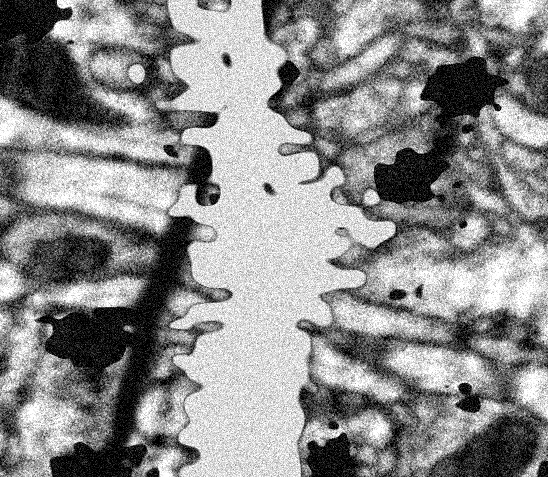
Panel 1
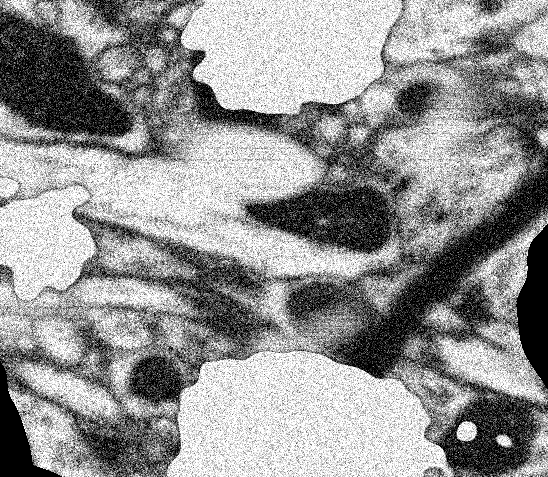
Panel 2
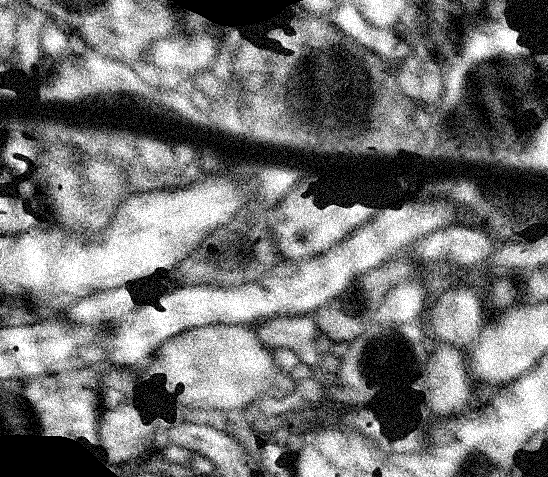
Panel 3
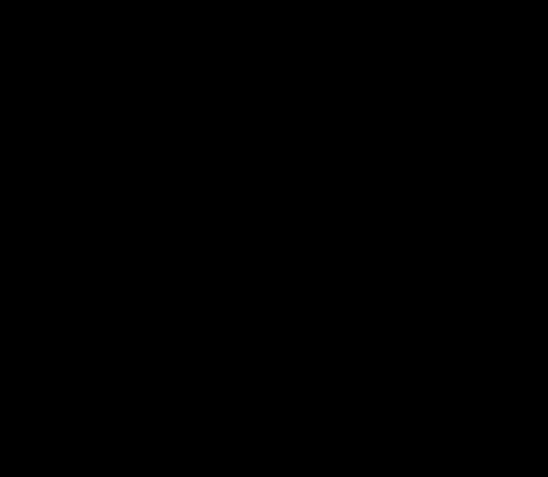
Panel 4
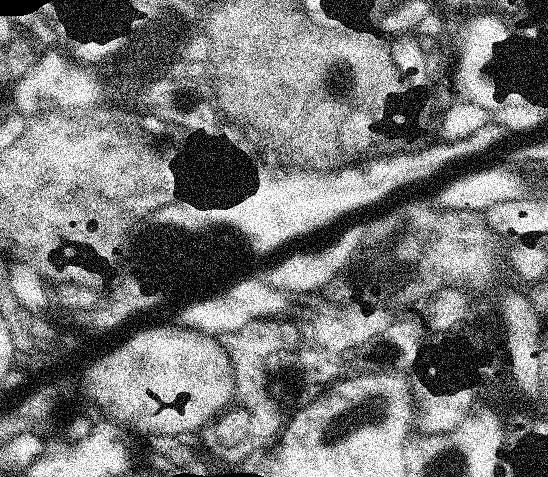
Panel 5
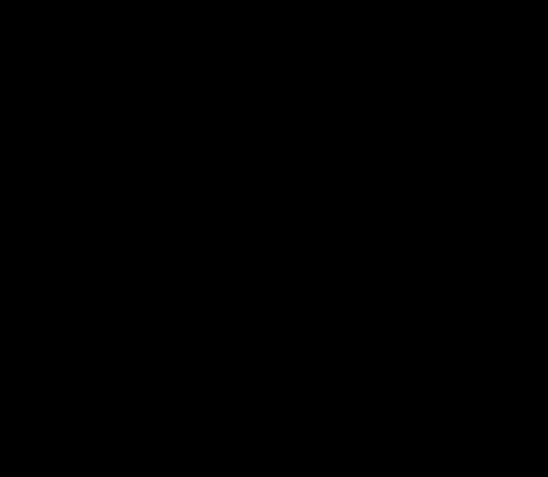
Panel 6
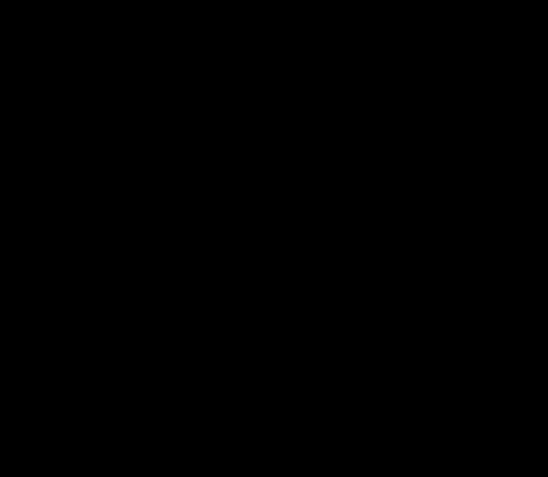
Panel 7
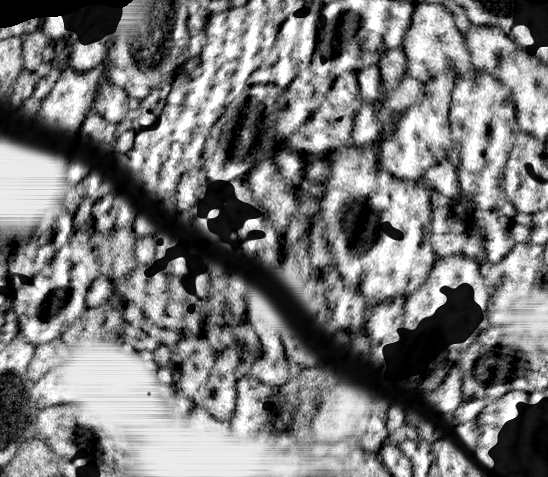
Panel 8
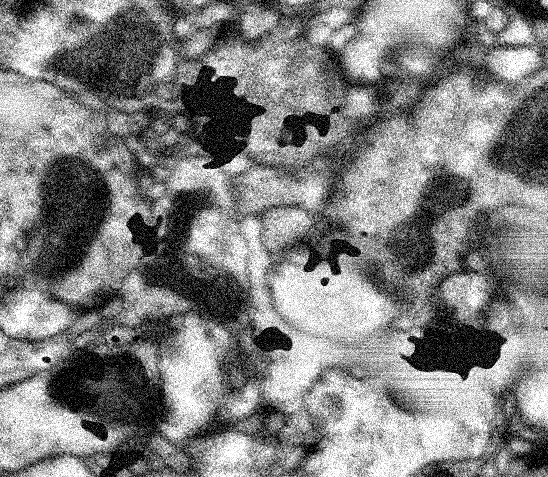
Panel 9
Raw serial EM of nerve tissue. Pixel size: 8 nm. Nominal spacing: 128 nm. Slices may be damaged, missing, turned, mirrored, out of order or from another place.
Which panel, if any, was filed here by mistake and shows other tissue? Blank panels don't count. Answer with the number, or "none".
8

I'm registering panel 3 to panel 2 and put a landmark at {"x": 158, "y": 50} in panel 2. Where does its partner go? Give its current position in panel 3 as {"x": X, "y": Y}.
{"x": 406, "y": 77}

